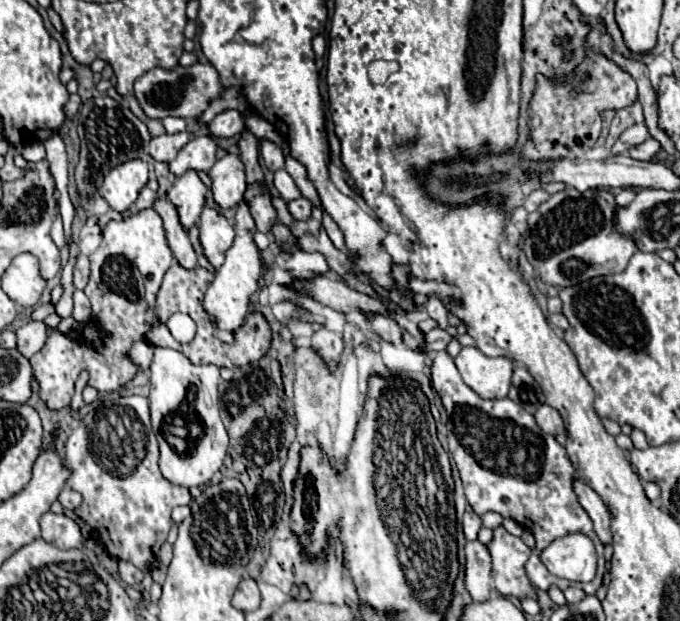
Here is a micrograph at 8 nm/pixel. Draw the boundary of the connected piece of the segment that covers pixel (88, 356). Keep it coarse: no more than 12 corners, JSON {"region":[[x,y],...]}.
{"region":[[162,219],[110,221],[90,255],[92,323],[48,335],[30,359],[48,409],[140,373],[130,359],[160,319],[148,301],[174,257]]}

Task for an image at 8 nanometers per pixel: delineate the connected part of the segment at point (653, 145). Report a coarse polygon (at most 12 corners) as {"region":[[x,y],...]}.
{"region":[[648,137],[642,145],[628,151],[632,159],[650,161],[660,143]]}

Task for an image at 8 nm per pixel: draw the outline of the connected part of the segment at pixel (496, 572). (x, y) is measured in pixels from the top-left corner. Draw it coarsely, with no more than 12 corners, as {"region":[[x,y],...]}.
{"region":[[494,529],[488,549],[502,597],[538,599],[524,573],[532,553],[520,537]]}

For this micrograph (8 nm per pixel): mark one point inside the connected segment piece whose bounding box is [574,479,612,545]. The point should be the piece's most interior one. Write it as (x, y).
(589, 499)

